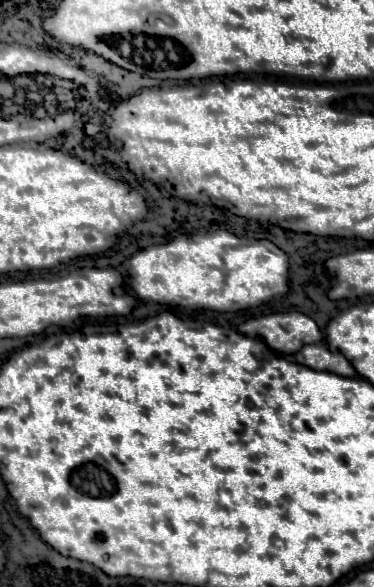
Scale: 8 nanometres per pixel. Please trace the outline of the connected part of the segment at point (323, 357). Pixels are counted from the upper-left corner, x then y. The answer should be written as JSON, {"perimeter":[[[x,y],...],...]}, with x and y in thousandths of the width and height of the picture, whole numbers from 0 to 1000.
{"perimeter":[[[824,588],[807,591],[791,605],[786,615],[802,622],[818,622],[829,629],[856,629],[856,632],[888,632],[914,642],[952,642],[947,625],[909,605],[909,601],[882,601],[872,588]]]}

